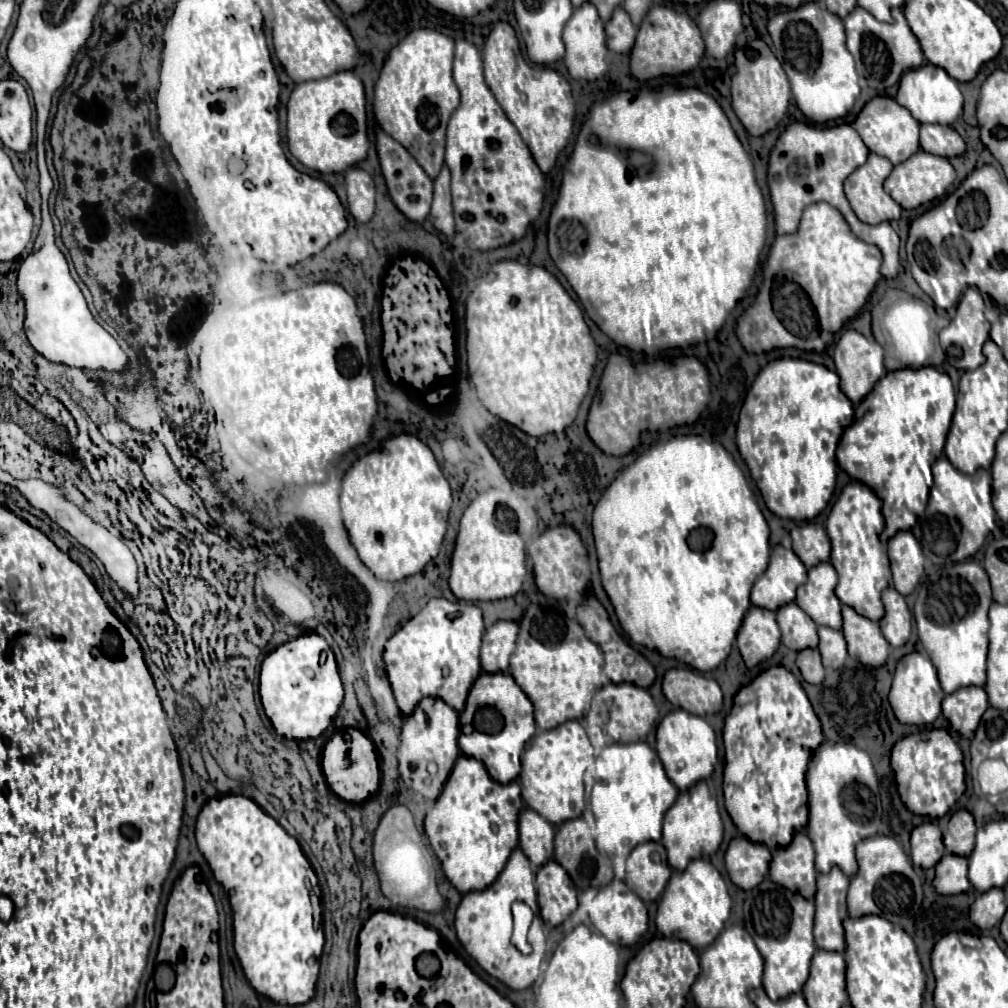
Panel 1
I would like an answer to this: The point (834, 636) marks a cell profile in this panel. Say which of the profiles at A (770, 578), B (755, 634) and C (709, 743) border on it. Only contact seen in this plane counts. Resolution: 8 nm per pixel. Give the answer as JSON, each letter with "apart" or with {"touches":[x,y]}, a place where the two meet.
{"A":"apart","B":"apart","C":"apart"}

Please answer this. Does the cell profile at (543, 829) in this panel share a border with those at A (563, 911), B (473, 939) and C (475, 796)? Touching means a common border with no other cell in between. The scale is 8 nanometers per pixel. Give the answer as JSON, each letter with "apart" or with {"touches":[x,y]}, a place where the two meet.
{"A":{"touches":[545,864]},"B":{"touches":[527,858]},"C":{"touches":[517,825]}}

